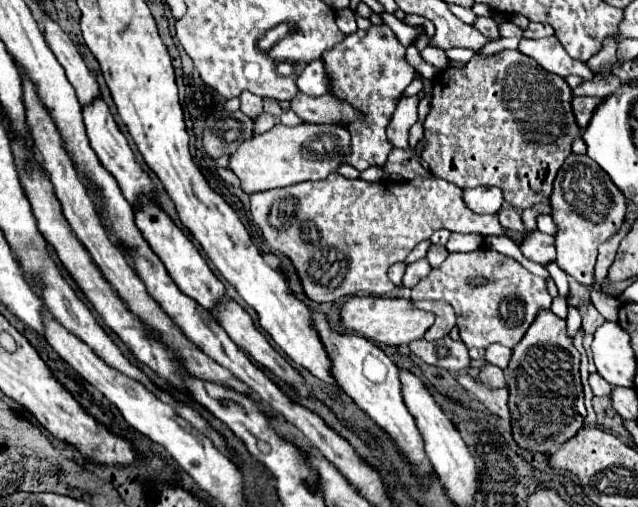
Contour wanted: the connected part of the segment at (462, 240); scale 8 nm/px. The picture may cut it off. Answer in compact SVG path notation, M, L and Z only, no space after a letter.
M453 233L447 241L447 251L475 251L483 245L483 237L477 233Z

